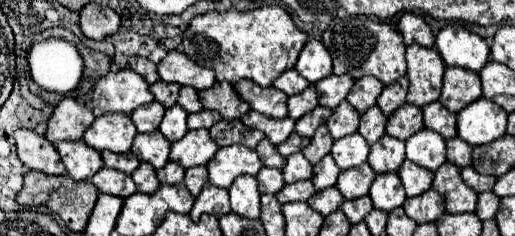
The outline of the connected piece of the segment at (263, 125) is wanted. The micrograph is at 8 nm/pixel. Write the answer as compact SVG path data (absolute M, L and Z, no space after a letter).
M250 110L250 112L244 114L240 120L242 120L246 126L264 132L264 136L266 136L272 144L284 142L284 140L294 132L294 120L292 120L292 118L276 120L276 118L268 118L268 116L264 116L264 114L258 114L258 112Z

